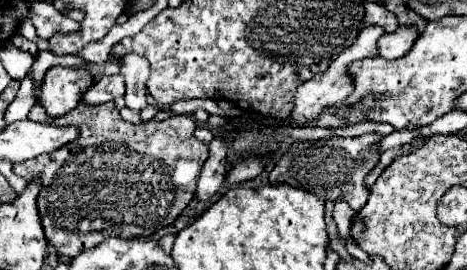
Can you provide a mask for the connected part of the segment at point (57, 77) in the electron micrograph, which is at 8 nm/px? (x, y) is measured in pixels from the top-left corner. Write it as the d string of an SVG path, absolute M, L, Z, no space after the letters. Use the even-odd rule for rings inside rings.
M51 67L39 89L39 105L49 117L63 117L81 101L81 93L93 83L87 69Z

